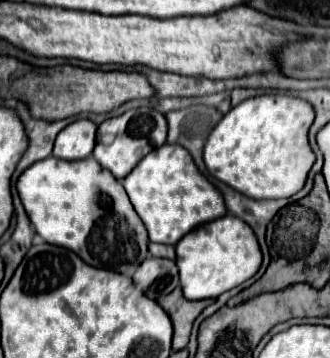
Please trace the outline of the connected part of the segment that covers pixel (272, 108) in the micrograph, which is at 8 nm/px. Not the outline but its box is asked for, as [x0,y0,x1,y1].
[204,95,314,199]

